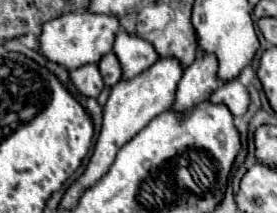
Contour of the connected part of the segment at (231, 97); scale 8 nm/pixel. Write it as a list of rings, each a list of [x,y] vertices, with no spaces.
[[[233,79],[233,81],[227,81],[223,83],[209,99],[211,103],[225,103],[225,107],[229,107],[231,115],[237,117],[237,115],[243,115],[247,111],[247,105],[249,105],[249,93],[247,93],[247,87],[241,85],[239,79]]]

